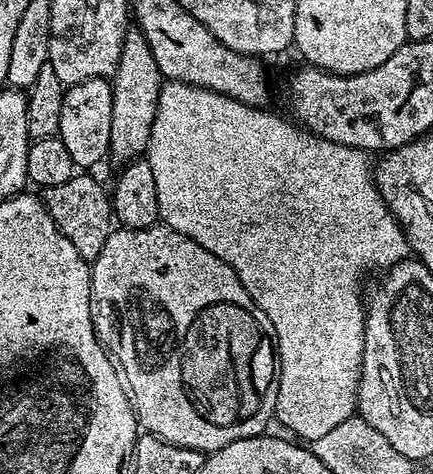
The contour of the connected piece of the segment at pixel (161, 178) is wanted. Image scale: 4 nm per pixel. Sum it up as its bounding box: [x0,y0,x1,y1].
[148,81,411,440]

